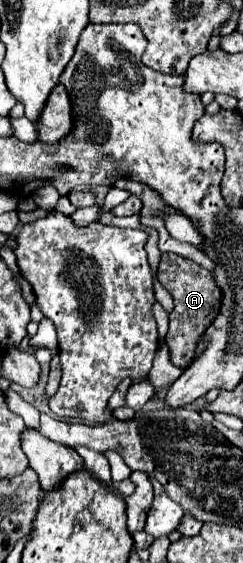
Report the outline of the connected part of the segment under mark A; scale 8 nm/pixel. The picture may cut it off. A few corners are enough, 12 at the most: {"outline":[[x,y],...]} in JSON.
{"outline":[[162,255],[158,279],[174,297],[170,359],[186,367],[224,291],[210,271]]}

